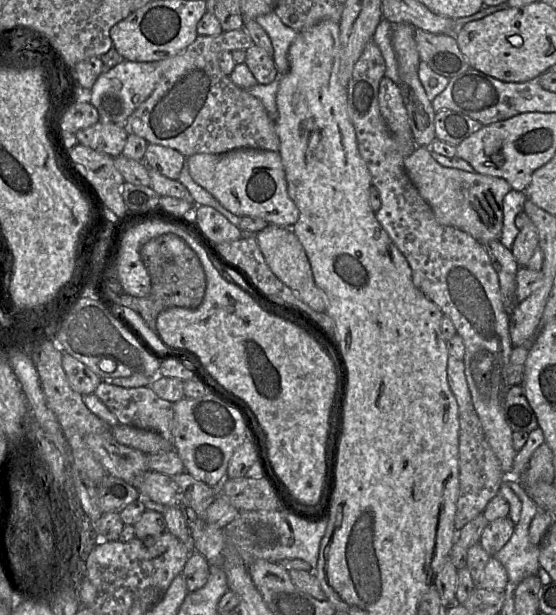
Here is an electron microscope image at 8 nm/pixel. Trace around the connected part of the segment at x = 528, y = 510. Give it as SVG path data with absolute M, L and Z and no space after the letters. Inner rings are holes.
M504 477L504 483L519 497L522 502L521 516L515 525L514 532L506 545L493 557L505 568L508 575L506 589L514 590L525 578L537 575L539 549L529 539L529 527L539 507L528 496L519 480Z

